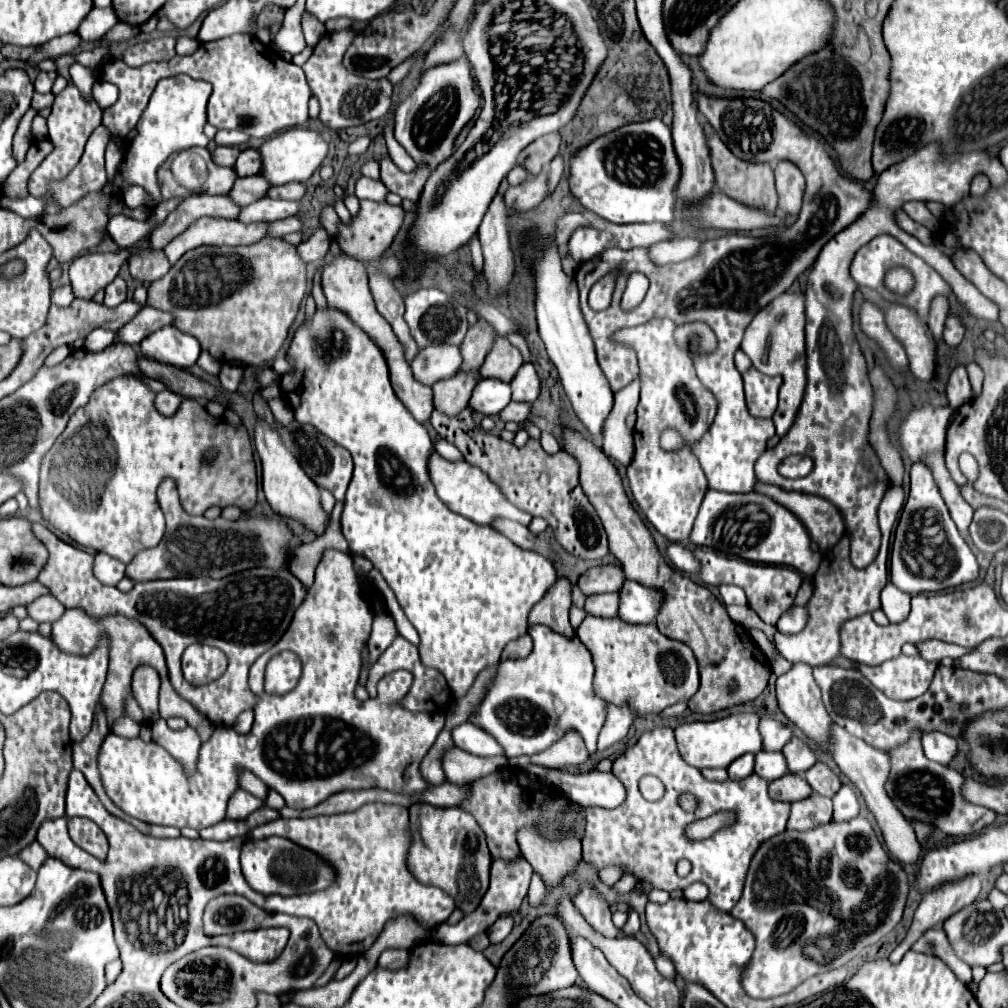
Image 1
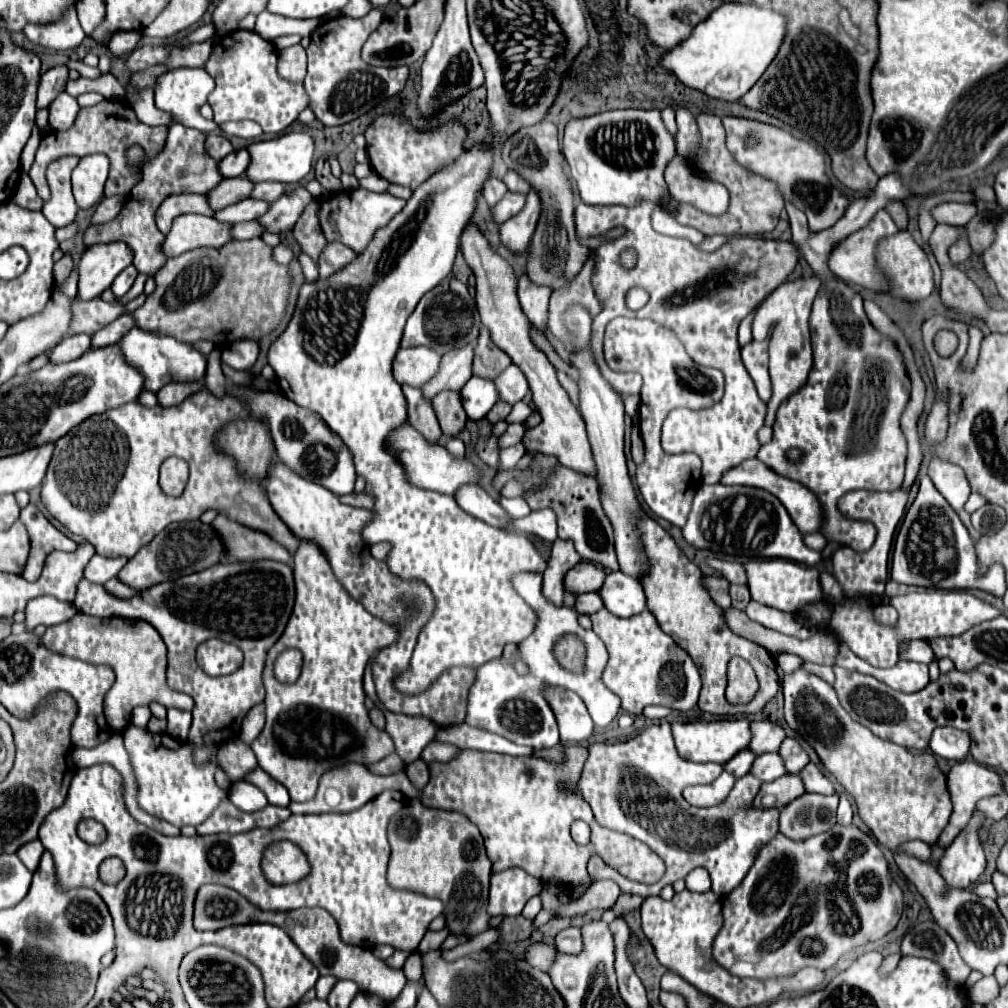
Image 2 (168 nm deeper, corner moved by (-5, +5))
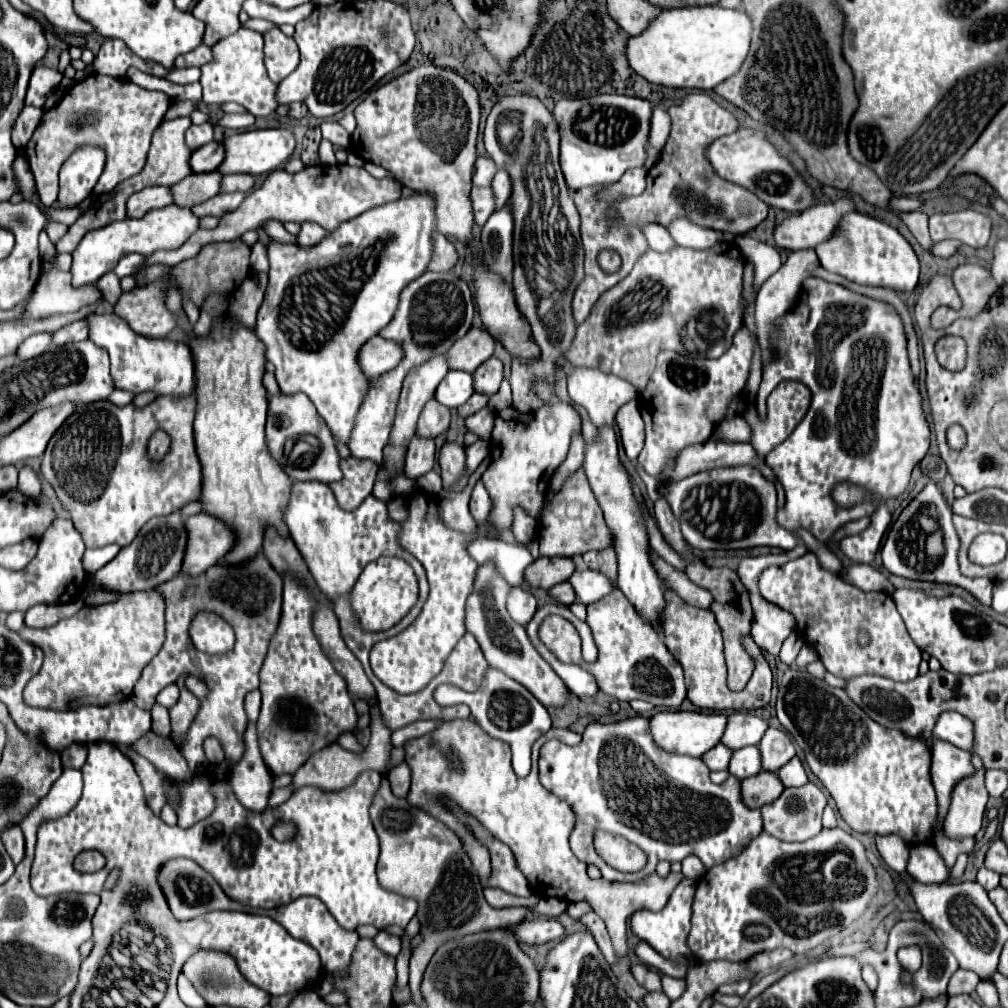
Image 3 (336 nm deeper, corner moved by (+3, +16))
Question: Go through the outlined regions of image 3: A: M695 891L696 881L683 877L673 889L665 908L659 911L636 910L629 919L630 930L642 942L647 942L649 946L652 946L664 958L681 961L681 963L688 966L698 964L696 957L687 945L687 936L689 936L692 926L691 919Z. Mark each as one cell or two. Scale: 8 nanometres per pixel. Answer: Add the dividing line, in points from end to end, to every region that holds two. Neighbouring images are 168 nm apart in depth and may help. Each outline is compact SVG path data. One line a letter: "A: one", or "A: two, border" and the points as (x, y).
A: one

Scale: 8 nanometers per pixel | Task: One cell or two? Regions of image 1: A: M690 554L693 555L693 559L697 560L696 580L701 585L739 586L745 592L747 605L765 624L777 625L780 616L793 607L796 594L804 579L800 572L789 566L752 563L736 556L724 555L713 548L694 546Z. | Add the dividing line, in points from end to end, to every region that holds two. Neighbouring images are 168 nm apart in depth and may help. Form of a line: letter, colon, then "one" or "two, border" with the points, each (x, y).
A: one

